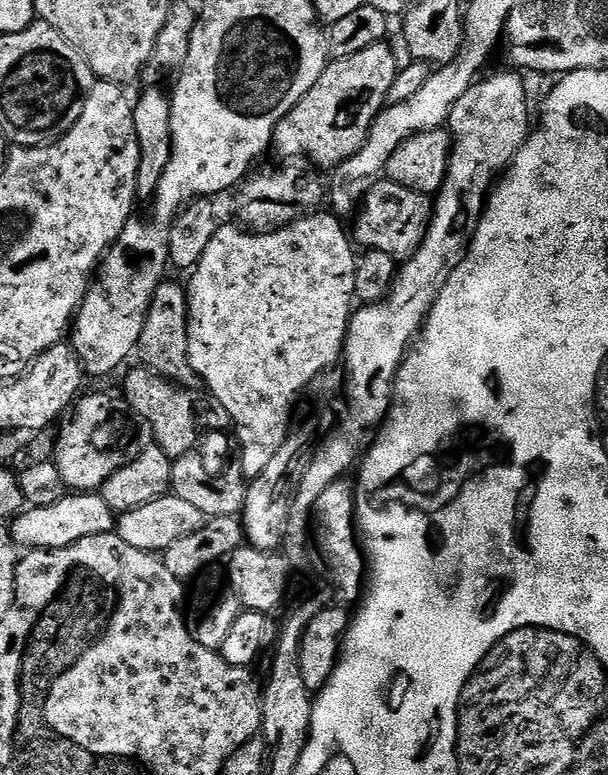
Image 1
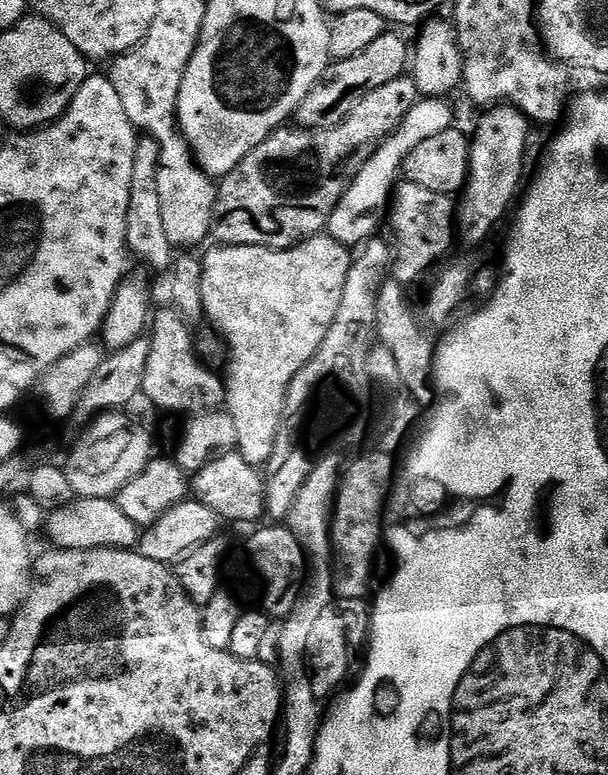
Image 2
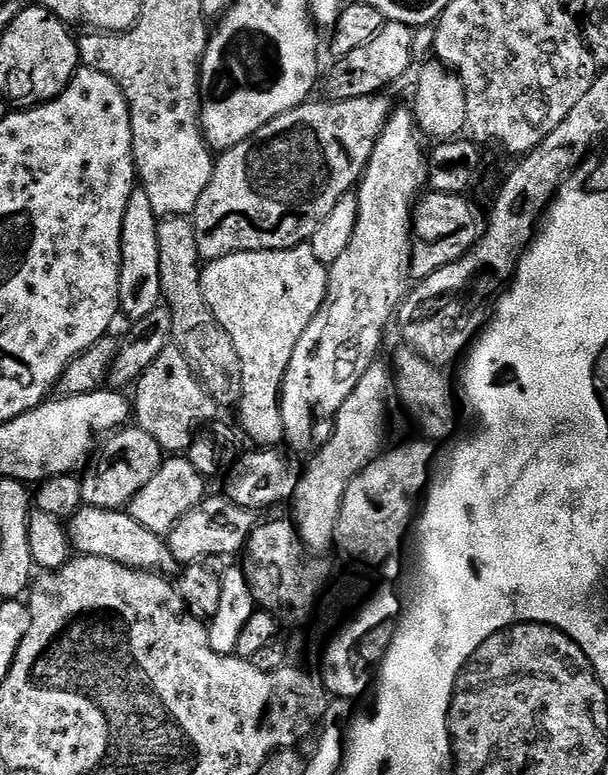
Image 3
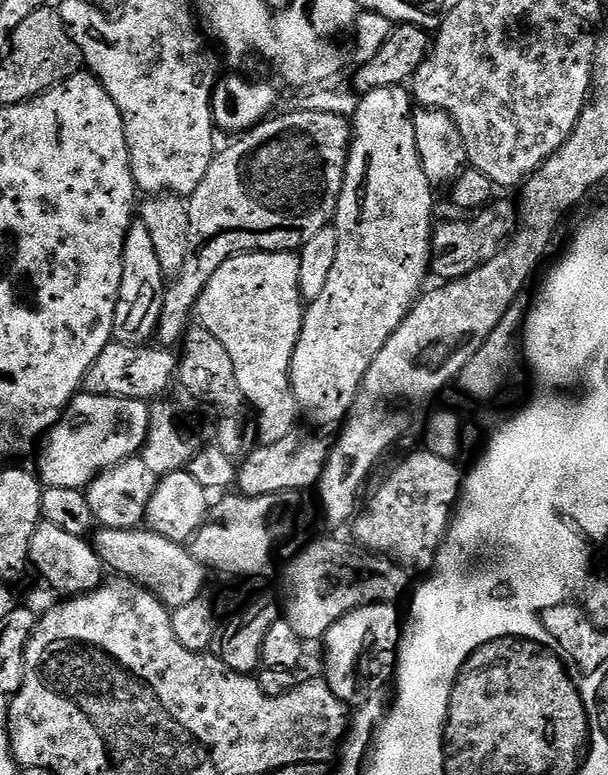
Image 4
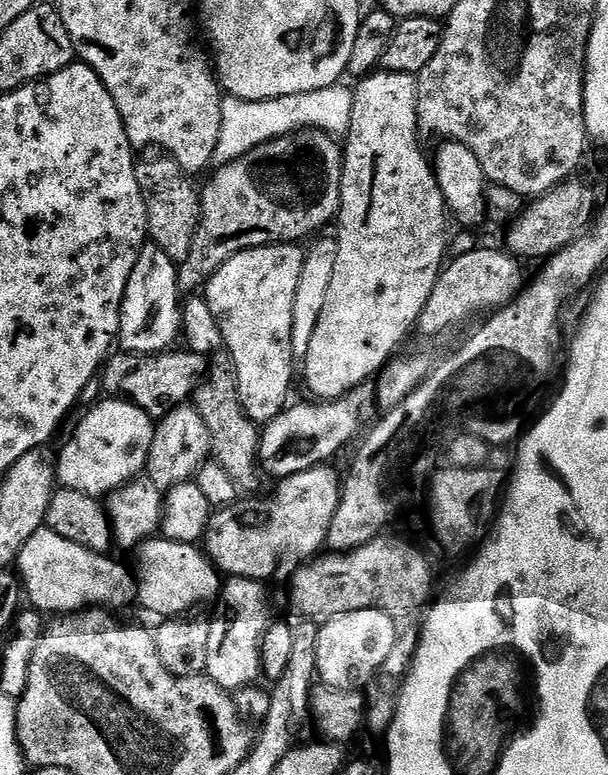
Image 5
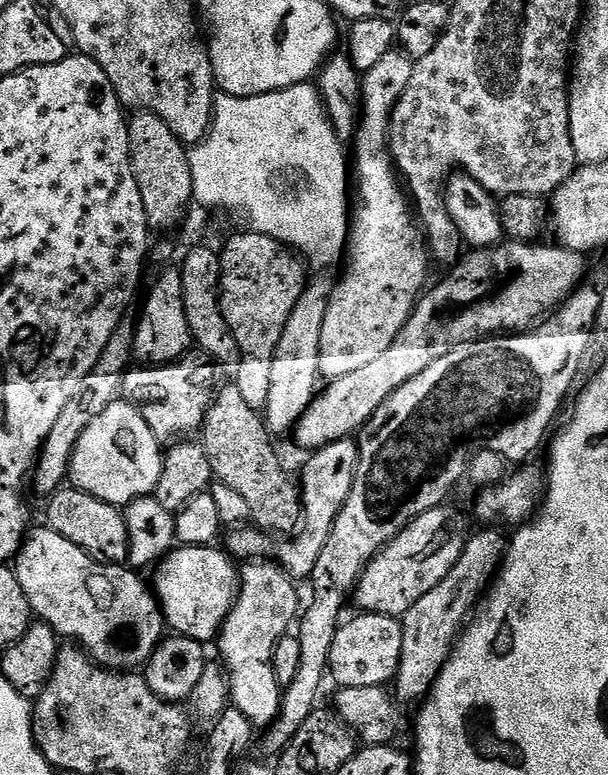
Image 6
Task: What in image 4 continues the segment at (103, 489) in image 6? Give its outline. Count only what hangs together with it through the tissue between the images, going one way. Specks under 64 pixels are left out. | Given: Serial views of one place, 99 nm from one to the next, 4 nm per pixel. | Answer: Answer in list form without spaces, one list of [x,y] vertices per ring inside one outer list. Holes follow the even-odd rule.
[[[77,394],[56,425],[46,433],[38,467],[41,485],[84,490],[95,476],[124,460],[133,459],[148,442],[148,410],[149,405],[143,400]]]

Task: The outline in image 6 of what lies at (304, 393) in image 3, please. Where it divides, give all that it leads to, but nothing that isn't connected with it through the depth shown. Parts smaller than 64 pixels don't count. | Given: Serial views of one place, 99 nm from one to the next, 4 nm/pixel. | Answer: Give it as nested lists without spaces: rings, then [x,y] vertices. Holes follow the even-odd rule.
[[[394,50],[386,54],[386,58],[382,58],[382,62],[374,66],[374,70],[365,72],[362,76],[362,115],[354,133],[354,192],[360,197],[357,200],[355,197],[354,211],[350,216],[350,235],[346,249],[348,269],[345,270],[340,285],[331,289],[320,343],[320,375],[328,382],[342,378],[342,374],[351,374],[353,370],[362,370],[362,366],[370,366],[374,358],[386,354],[386,350],[390,350],[393,342],[400,337],[400,331],[406,326],[412,316],[412,309],[416,307],[429,283],[430,248],[421,225],[412,224],[414,208],[402,187],[402,180],[390,151],[392,114],[396,111],[396,103],[410,86],[410,78],[415,69],[416,64],[407,52]]]

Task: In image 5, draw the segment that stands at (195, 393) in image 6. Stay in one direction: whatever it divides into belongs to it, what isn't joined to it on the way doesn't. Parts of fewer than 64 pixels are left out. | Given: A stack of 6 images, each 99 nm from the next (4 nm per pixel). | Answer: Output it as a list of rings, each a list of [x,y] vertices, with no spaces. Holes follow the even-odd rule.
[[[120,350],[109,355],[102,368],[103,391],[113,397],[130,400],[145,410],[153,410],[152,408],[167,410],[185,403],[191,397],[188,395],[192,391],[195,393],[205,377],[209,375],[210,360],[209,357],[200,356],[197,352],[176,351],[169,350],[143,356],[141,352]]]

